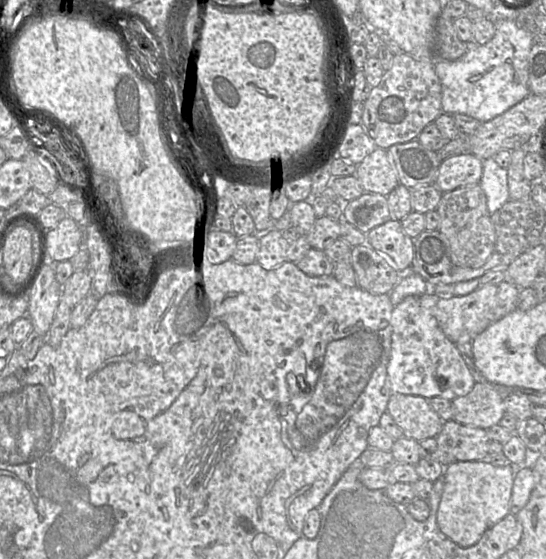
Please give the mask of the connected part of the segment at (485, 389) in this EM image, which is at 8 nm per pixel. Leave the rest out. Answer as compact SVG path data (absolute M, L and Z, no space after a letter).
M486 381L477 382L469 393L451 401L455 421L485 430L499 424L506 413L504 395Z

